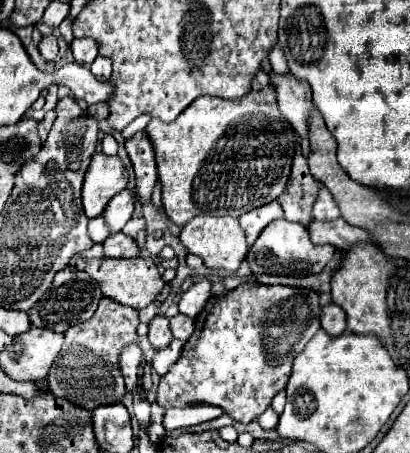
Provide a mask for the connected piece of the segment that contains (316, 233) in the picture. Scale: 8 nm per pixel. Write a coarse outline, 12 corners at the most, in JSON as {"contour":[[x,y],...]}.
{"contour":[[342,217],[310,219],[312,243],[346,249],[370,241],[370,233],[352,227]]}

